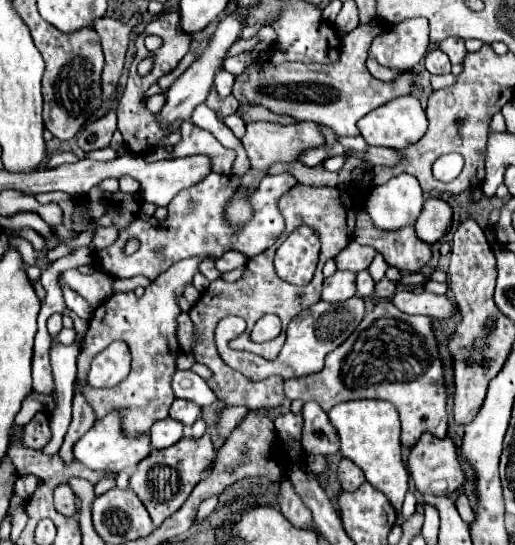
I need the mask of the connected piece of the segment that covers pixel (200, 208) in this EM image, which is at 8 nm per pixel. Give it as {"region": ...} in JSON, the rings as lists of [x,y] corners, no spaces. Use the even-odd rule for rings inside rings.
{"region":[[[212,172],[204,182],[184,192],[178,192],[174,196],[172,204],[168,204],[166,226],[164,222],[160,224],[156,218],[150,218],[150,220],[136,218],[124,232],[120,232],[118,240],[112,246],[96,252],[94,258],[98,266],[114,278],[132,278],[142,274],[150,280],[156,280],[162,272],[166,272],[178,260],[192,258],[192,256],[210,256],[216,260],[228,250],[238,250],[246,254],[248,258],[252,258],[268,250],[284,232],[284,218],[280,210],[276,208],[276,200],[280,198],[280,194],[286,194],[296,184],[298,180],[288,172],[278,176],[264,176],[260,184],[248,196],[248,202],[252,206],[252,218],[244,226],[232,226],[226,220],[224,210],[240,188],[240,176],[234,176],[234,174],[222,176]],[[128,236],[134,236],[140,240],[140,248],[134,254],[124,254]]]}

